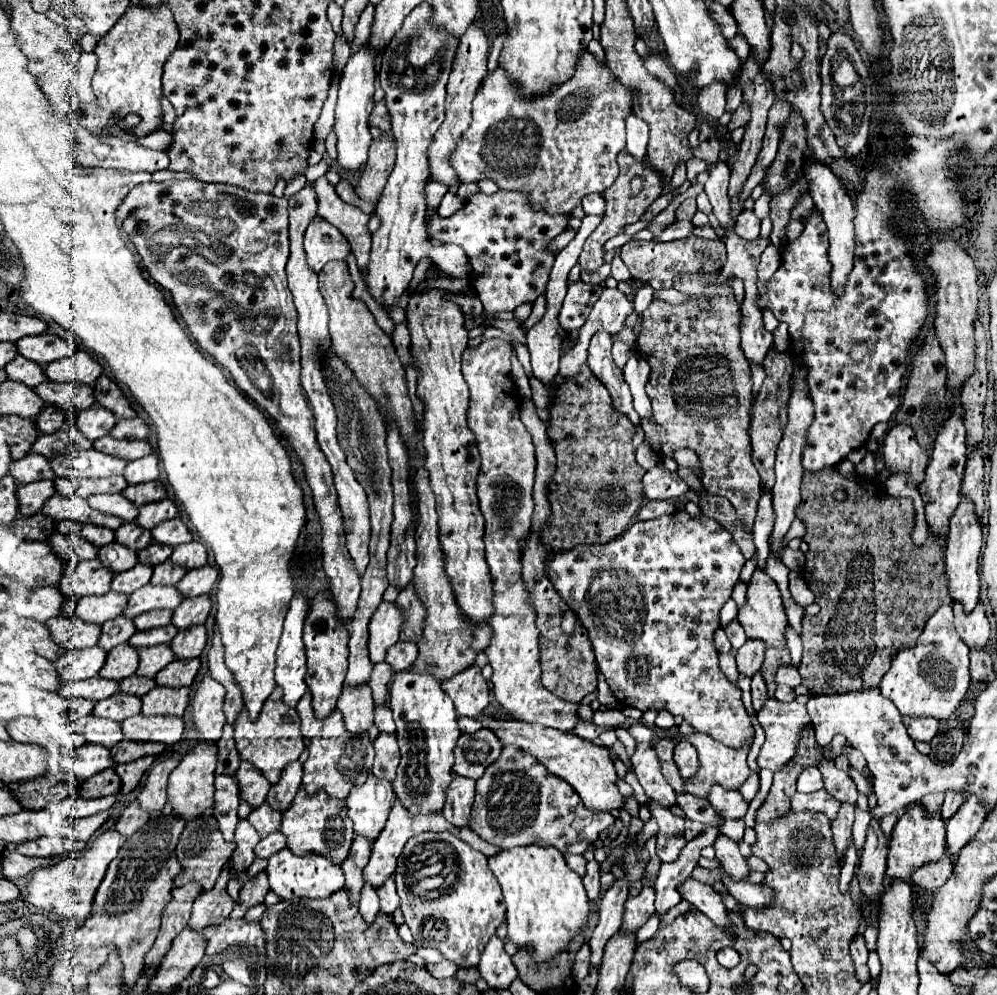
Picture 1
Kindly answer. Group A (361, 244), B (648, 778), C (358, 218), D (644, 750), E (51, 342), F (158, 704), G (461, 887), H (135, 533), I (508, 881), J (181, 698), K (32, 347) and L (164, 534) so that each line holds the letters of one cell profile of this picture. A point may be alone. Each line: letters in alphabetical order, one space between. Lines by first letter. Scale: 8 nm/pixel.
A C
B D
E K
F J
G
H
I
L

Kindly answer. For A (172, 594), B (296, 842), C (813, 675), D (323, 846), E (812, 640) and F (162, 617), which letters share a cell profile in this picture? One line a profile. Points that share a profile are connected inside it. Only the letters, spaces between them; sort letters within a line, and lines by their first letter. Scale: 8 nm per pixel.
A
B D
C E
F

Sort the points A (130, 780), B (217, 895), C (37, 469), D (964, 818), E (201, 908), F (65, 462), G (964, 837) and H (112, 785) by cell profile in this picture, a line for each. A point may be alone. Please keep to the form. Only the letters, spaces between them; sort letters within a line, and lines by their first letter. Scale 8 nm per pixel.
A
B E
C
D G
F
H

